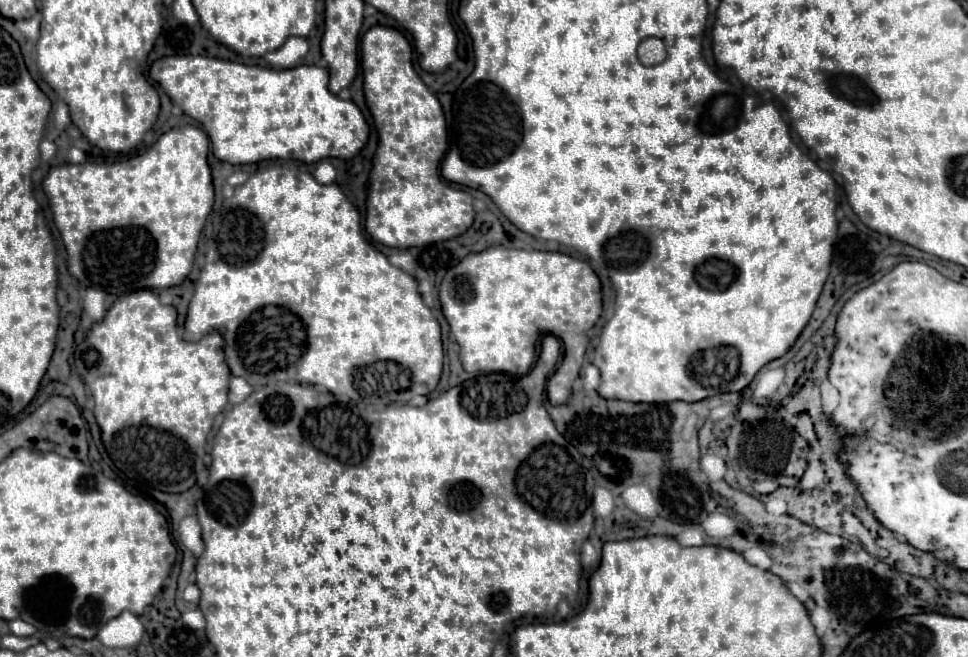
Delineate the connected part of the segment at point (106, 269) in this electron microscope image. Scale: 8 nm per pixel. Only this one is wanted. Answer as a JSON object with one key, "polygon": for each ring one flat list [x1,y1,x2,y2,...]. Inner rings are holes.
{"polygon":[[187,125,181,131,161,135,159,141,145,153,119,163,53,167,43,181,43,191,49,197,55,225,67,247,69,273,83,285,113,295,179,285,193,269,199,235,215,201,207,151,209,137,205,131]]}

